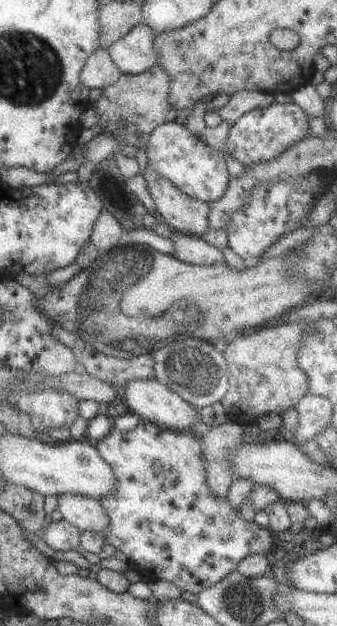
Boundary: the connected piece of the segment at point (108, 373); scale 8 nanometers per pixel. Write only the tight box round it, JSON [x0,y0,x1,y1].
[46,317,155,388]

